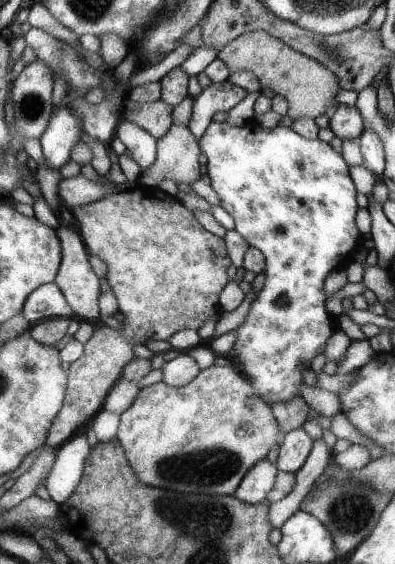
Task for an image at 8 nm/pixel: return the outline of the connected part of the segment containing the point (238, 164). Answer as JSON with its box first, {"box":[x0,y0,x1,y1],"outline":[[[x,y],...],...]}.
{"box":[199,118,361,406],"outline":[[[255,118],[243,126],[212,120],[199,142],[208,158],[210,185],[219,195],[220,205],[234,218],[234,229],[266,258],[264,288],[256,294],[244,322],[236,328],[237,339],[228,362],[238,368],[269,406],[290,401],[299,395],[299,384],[303,383],[301,372],[309,369],[317,354],[323,353],[336,328],[325,310],[323,285],[327,275],[361,238],[355,226],[357,187],[349,176],[349,165],[329,143],[303,138],[291,127],[278,125],[268,129]]]}

